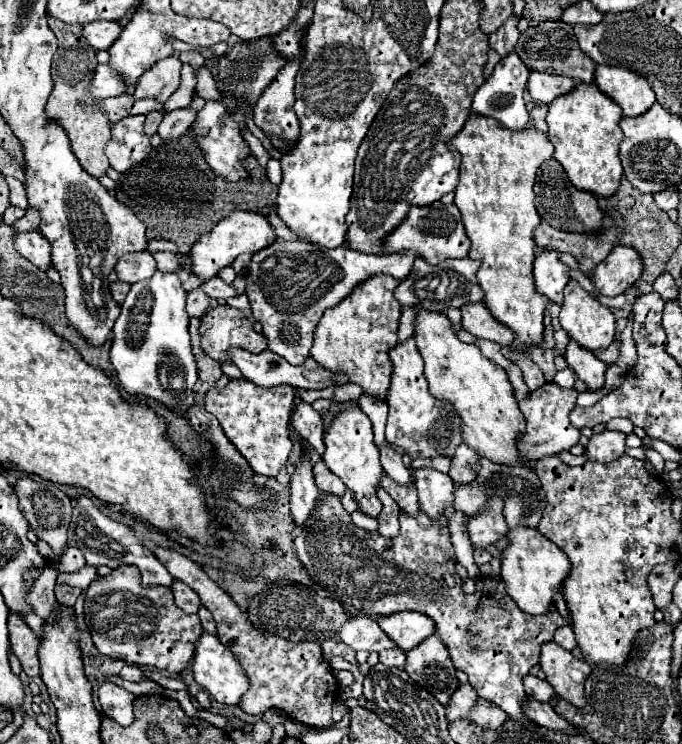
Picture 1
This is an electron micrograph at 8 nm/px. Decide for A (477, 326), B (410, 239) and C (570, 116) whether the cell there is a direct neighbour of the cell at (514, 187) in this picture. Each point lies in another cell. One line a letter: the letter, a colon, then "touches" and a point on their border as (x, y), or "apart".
A: touches (499, 322)
B: touches (464, 227)
C: touches (551, 143)

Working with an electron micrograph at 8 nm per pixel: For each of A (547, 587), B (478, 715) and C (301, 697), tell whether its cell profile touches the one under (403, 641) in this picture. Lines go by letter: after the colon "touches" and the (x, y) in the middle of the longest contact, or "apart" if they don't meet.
A: apart
B: apart
C: apart

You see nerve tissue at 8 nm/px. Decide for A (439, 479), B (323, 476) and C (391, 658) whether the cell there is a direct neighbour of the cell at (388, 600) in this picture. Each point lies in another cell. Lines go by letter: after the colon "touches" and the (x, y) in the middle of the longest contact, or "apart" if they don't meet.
A: touches (433, 518)
B: touches (331, 494)
C: apart

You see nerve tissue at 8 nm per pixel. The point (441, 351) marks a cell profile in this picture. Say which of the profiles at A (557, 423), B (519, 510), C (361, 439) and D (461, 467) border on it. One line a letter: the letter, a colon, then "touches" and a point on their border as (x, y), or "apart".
A: touches (521, 434)
B: touches (507, 465)
C: apart
D: touches (471, 448)

